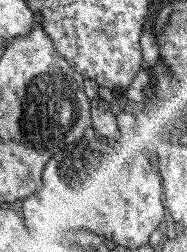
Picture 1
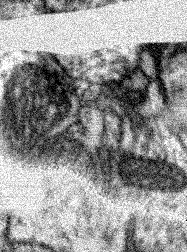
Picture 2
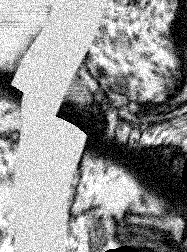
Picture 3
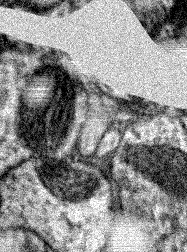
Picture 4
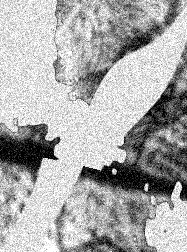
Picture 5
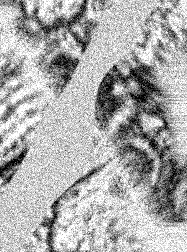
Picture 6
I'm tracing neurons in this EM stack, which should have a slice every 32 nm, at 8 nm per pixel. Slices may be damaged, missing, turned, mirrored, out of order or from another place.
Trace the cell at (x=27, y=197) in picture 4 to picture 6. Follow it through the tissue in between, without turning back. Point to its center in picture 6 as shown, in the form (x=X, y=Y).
(x=111, y=207)

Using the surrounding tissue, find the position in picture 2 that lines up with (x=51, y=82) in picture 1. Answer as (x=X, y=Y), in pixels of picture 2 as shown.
(x=41, y=75)

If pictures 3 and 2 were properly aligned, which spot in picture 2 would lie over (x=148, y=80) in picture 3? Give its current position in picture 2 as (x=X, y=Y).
(x=103, y=62)

